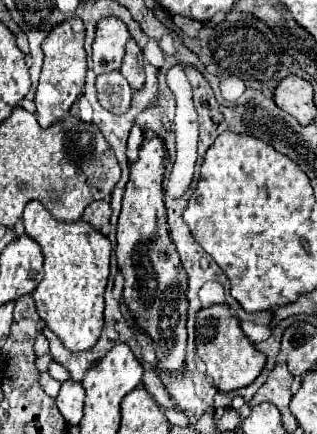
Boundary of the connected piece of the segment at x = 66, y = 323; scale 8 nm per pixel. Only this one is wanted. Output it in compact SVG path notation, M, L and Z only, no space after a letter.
M30 201L24 207L24 229L26 235L32 237L40 247L44 255L44 279L32 293L36 301L36 311L42 321L46 321L48 329L64 343L70 351L88 351L96 345L102 325L104 325L104 289L108 283L108 265L110 265L110 241L96 229L88 227L88 223L76 221L76 223L60 223L52 219L52 215L42 207L40 201Z

